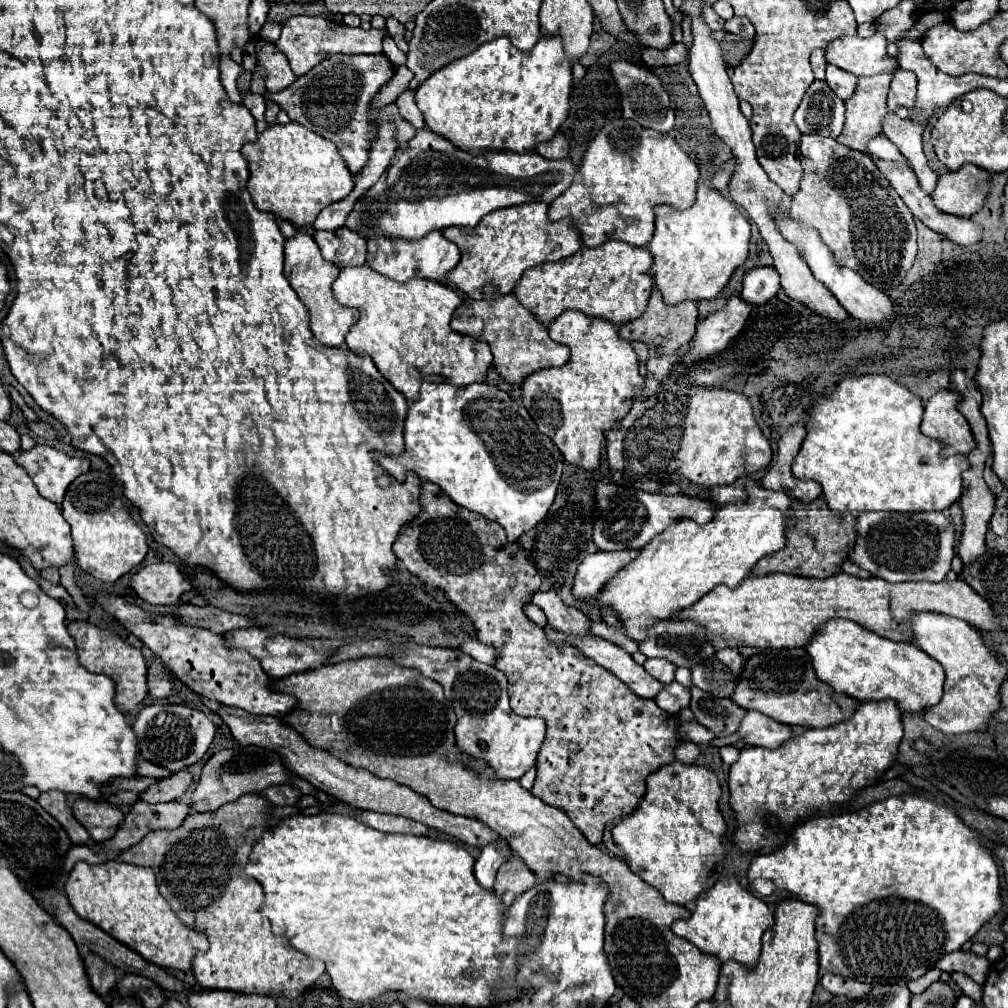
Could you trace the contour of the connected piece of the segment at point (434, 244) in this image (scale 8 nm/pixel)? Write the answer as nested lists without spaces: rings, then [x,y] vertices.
[[[433,231],[421,241],[385,241],[385,237],[373,237],[367,241],[367,265],[395,281],[423,277],[437,283],[447,283],[447,275],[459,263],[459,259],[461,253],[457,245],[447,241],[441,231]]]

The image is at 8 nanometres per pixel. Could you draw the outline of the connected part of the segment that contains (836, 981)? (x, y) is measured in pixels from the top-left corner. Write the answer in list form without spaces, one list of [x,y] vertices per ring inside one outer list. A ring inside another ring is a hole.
[[[825,973],[821,977],[821,985],[831,993],[831,995],[845,995],[845,997],[863,997],[871,987],[865,983],[859,983],[851,977],[843,977],[843,975],[831,975]]]

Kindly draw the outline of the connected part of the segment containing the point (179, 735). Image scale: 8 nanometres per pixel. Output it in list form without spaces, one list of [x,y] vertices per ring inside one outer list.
[[[153,703],[143,707],[133,723],[133,731],[139,737],[141,757],[145,761],[167,767],[169,771],[181,771],[201,761],[215,737],[215,725],[203,711],[169,703]]]

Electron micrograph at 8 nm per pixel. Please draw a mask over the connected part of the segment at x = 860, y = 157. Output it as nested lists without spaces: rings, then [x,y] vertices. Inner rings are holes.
[[[803,135],[799,149],[801,149],[801,165],[805,169],[805,175],[801,179],[799,193],[793,195],[791,201],[793,217],[819,229],[821,239],[829,245],[839,265],[855,269],[865,281],[879,287],[881,291],[897,287],[905,277],[905,273],[911,269],[917,255],[917,241],[915,241],[917,231],[915,231],[913,215],[909,213],[903,199],[897,195],[897,191],[891,189],[889,181],[877,169],[869,153],[845,149],[845,145],[837,143],[835,139],[817,137],[817,135]],[[855,251],[861,251],[861,263],[855,257]]]

